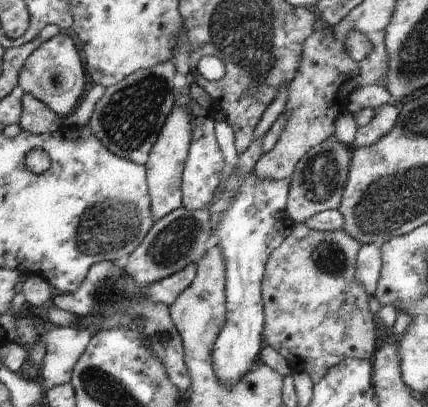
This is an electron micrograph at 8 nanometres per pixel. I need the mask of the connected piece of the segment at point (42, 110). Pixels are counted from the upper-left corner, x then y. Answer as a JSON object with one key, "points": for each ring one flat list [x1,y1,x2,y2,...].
{"points":[[30,94,22,96,22,114,19,122,20,128,40,136,44,133,56,132,60,127,64,126,64,118,52,112,46,104,42,104,40,100,36,100]]}

